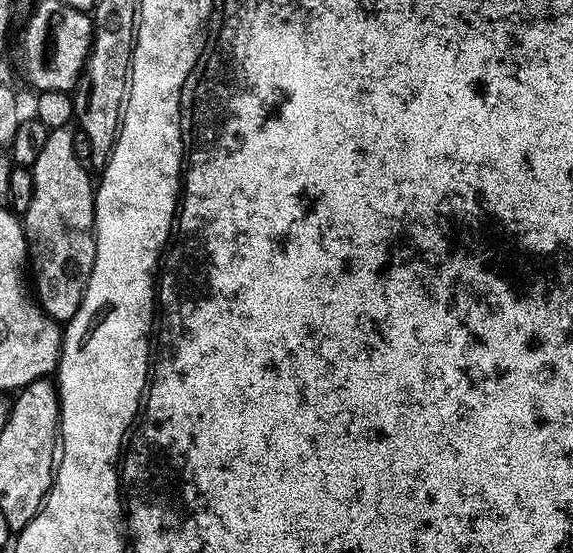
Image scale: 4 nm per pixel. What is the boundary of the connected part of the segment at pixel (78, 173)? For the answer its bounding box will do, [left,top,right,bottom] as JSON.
[20,128,96,324]

